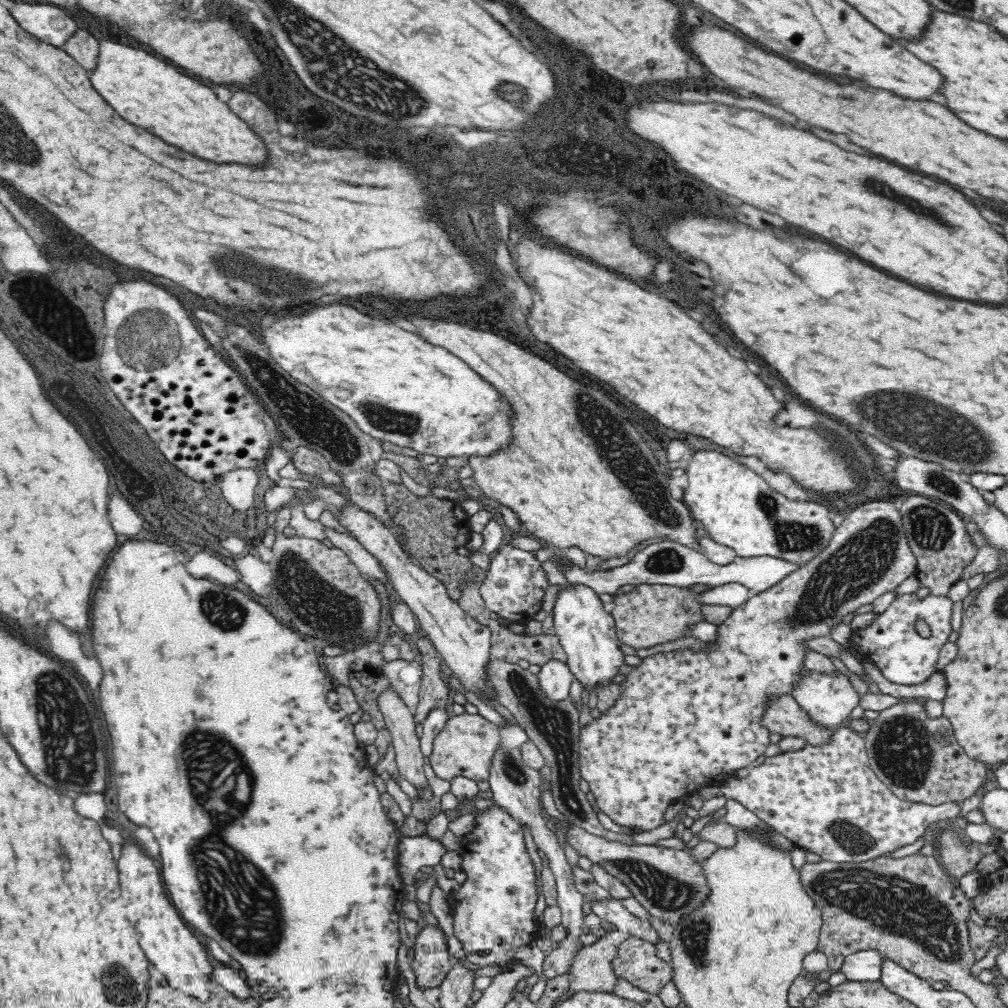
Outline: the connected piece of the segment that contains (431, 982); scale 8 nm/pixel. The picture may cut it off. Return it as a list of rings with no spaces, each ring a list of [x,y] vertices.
[[[426,926],[415,939],[411,968],[421,989],[440,987],[448,971],[453,967],[453,959],[444,936],[438,926]]]

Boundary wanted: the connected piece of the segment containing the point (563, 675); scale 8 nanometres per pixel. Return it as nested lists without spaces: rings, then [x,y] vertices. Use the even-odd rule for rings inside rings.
[[[550,659],[541,666],[537,675],[542,689],[550,695],[550,699],[564,700],[569,696],[574,676],[566,662]]]

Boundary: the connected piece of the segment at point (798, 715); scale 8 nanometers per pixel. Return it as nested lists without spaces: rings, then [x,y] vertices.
[[[790,693],[769,697],[761,716],[761,723],[770,733],[776,732],[782,737],[804,737],[810,745],[823,743],[832,734],[809,722],[808,716]]]

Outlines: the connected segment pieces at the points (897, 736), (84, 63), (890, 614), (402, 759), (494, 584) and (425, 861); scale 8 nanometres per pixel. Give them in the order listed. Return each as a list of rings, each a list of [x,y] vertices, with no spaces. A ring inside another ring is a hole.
[[[901,701],[880,711],[877,718],[870,721],[870,730],[863,735],[871,769],[904,802],[929,806],[960,805],[978,795],[988,782],[988,763],[968,755],[966,749],[958,744],[950,719],[944,715],[930,718],[922,703]]]
[[[79,29],[63,48],[76,62],[89,73],[96,70],[100,43],[93,35],[84,29]]]
[[[916,592],[896,596],[892,604],[879,614],[866,628],[852,631],[850,642],[854,652],[862,658],[862,664],[872,664],[892,684],[916,686],[926,682],[932,674],[940,672],[938,660],[944,644],[955,636],[952,631],[952,608],[954,602],[948,596],[927,595],[920,598]],[[922,620],[931,630],[931,636],[924,638],[916,630],[916,622]]]
[[[391,688],[377,697],[378,708],[383,714],[385,726],[392,736],[395,748],[395,761],[400,774],[420,792],[431,790],[430,782],[424,774],[426,758],[422,752],[415,731],[413,710],[393,693]]]
[[[508,543],[499,546],[491,557],[487,574],[479,585],[479,592],[490,612],[507,618],[511,623],[526,624],[541,610],[542,600],[548,588],[548,572],[536,558],[536,554],[520,550]]]
[[[422,835],[418,837],[401,837],[397,844],[397,870],[402,882],[408,886],[417,885],[416,874],[424,866],[434,867],[440,864],[446,848],[434,840]]]

